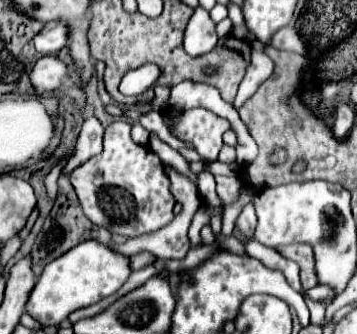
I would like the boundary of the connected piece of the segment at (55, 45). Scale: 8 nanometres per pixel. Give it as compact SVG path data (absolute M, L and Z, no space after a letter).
M61 21L45 23L43 29L33 37L33 47L41 55L55 55L67 45L67 27Z

